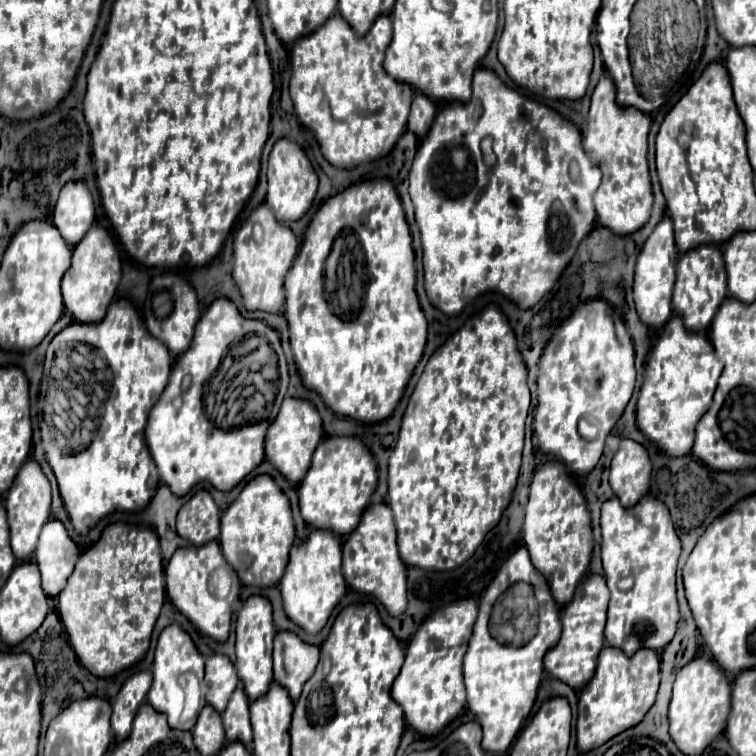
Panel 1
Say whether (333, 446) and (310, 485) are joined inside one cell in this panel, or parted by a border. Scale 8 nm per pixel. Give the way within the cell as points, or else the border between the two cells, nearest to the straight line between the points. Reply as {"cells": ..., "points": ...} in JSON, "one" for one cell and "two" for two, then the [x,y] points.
{"cells":"one","points":[[323,474]]}

